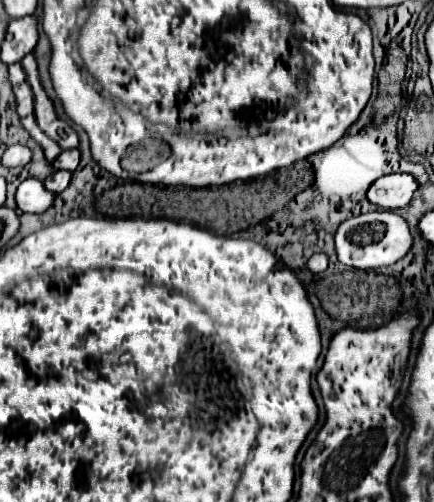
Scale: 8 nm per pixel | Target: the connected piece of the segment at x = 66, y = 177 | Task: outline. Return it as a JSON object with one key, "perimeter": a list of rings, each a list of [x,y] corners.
{"perimeter":[[[57,170],[57,172],[53,172],[53,174],[51,174],[43,184],[47,186],[47,190],[59,194],[59,192],[63,192],[63,190],[69,186],[69,180],[71,180],[71,172]]]}

